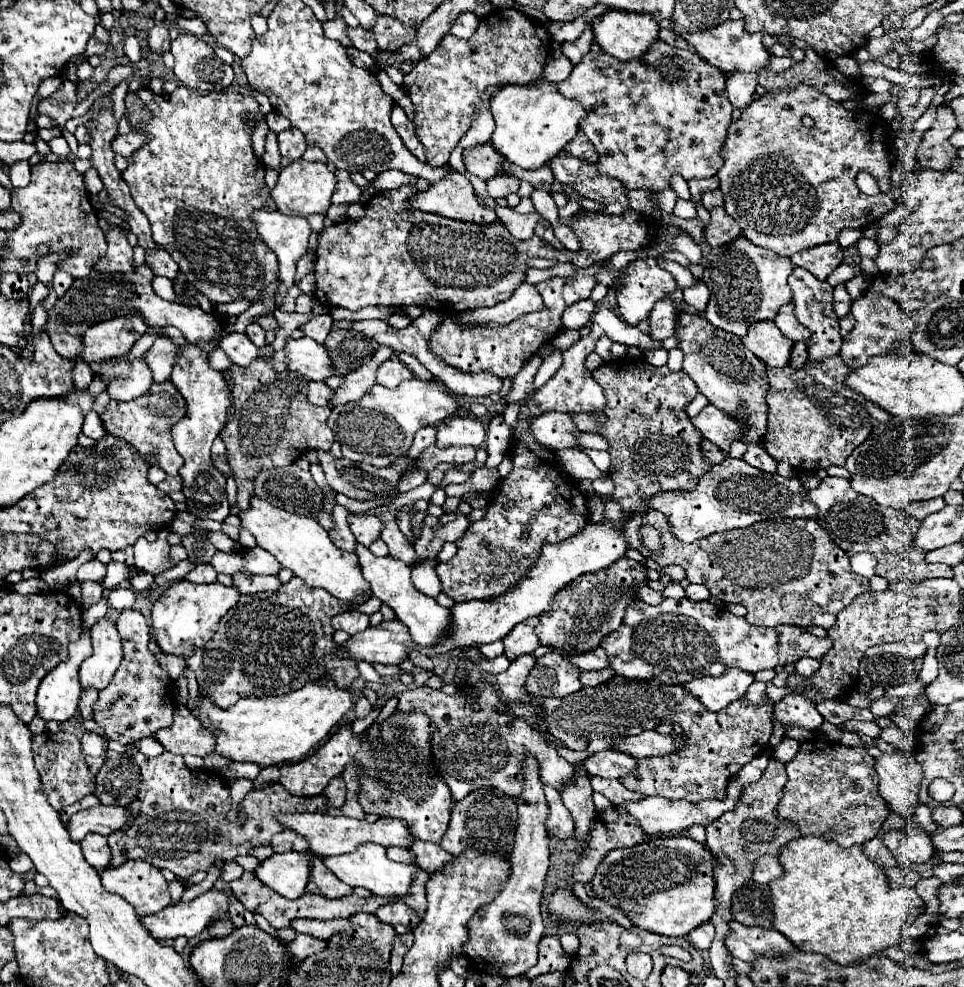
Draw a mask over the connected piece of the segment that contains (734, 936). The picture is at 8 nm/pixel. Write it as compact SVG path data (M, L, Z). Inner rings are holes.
M733 920L731 934L727 934L725 944L735 958L745 962L753 962L767 952L785 954L795 950L795 946L791 946L791 942L777 930L767 930L763 926L741 926L739 922Z

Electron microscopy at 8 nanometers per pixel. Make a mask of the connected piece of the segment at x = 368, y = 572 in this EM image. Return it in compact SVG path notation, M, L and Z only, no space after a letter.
M357 544L357 556L359 556L359 566L363 572L363 578L371 584L373 596L377 596L383 604L391 606L395 616L409 628L409 634L413 640L421 646L429 646L441 640L441 636L449 630L451 626L451 610L443 608L437 604L435 598L429 598L425 594L419 594L411 582L411 568L397 558L391 556L375 556L369 548Z

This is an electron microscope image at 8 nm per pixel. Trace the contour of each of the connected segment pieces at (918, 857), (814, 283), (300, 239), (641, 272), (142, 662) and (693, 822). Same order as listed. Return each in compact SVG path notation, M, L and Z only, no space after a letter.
M907 824L907 834L899 834L899 830L889 830L885 836L881 836L881 840L891 850L899 866L905 868L915 868L935 854L929 834L925 834L921 828L915 828L913 824Z
M795 268L795 272L789 276L789 286L793 290L793 304L795 304L795 316L797 320L809 328L811 338L807 342L807 354L811 362L823 362L825 358L833 358L841 350L841 334L839 334L839 322L837 314L833 312L833 288L829 290L827 280L817 280L811 272L803 268Z
M255 210L251 212L251 222L255 222L255 228L261 236L261 240L267 244L269 250L273 250L279 258L279 290L277 293L277 304L283 302L283 298L291 286L293 286L293 276L296 274L297 260L307 252L307 242L311 236L311 228L305 218L299 216L285 216L281 212L265 212L265 210Z
M641 258L631 262L625 270L623 286L617 290L617 302L621 318L637 326L653 310L653 304L663 298L665 292L677 288L673 276L663 270L653 258Z
M123 610L117 618L117 630L123 638L123 662L109 686L99 692L93 706L93 720L103 728L109 740L133 744L145 736L153 736L161 728L171 726L175 712L173 680L149 650L151 626L141 612Z
M647 796L641 802L629 802L623 808L637 818L639 826L643 828L643 832L647 834L681 834L685 830L689 830L691 826L709 826L715 818L719 818L723 812L731 810L735 806L735 802L731 800L703 800L697 804L691 802L683 802L683 800L667 800L661 796Z

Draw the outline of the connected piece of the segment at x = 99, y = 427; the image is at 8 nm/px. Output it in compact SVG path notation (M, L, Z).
M89 412L87 414L87 418L85 418L85 422L83 422L83 430L81 430L85 436L89 436L89 438L93 438L93 440L99 440L99 436L103 436L105 434L105 428L103 428L103 424L101 424L101 420L99 420L99 414L97 412Z

